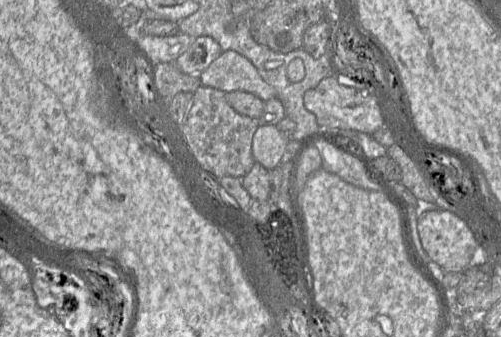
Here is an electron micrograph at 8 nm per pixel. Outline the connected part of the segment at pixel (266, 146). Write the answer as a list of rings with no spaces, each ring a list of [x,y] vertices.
[[[260,125],[252,138],[252,155],[268,171],[281,164],[289,142],[276,125]]]

